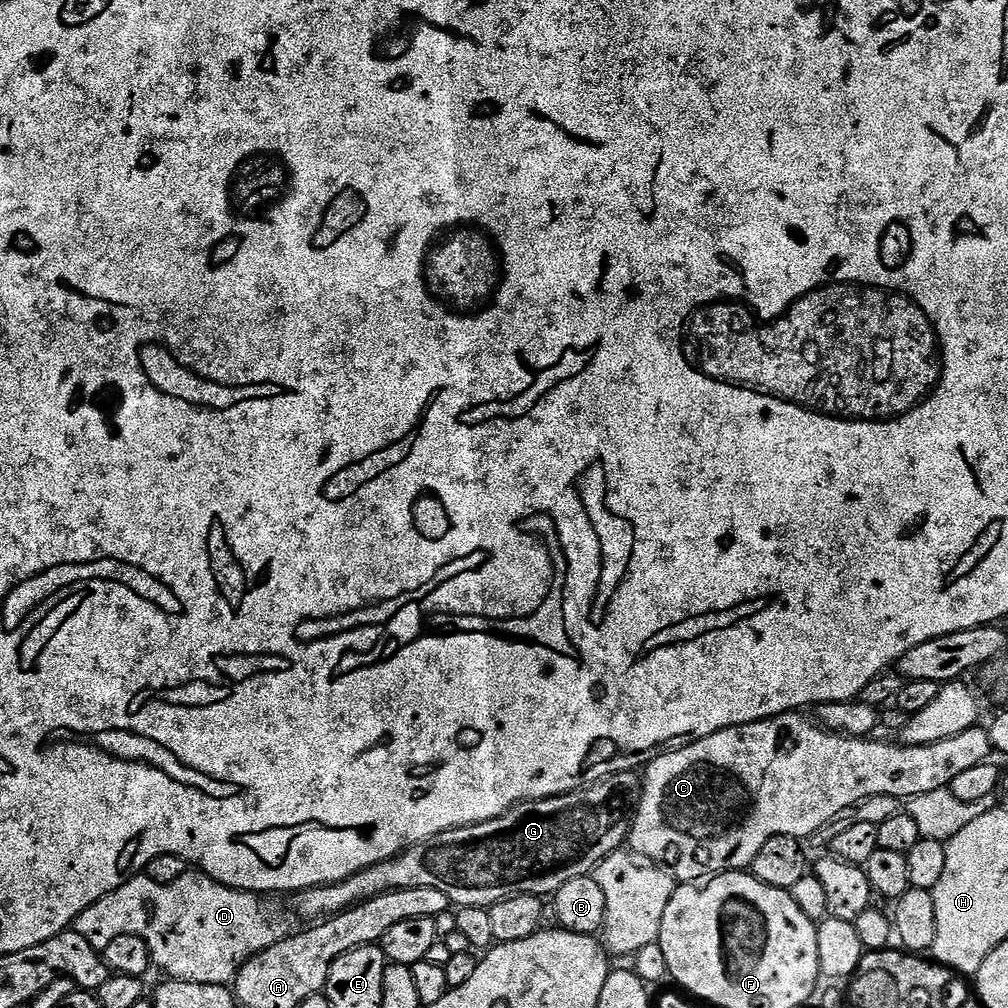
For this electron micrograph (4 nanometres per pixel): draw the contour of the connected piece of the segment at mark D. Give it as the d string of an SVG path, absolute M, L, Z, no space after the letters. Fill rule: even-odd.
M190 870L178 878L173 884L154 882L147 878L127 880L118 890L106 894L106 898L98 898L94 906L82 910L78 914L74 931L82 934L90 946L102 950L114 942L114 938L122 938L122 934L134 934L146 942L153 965L161 968L165 977L174 980L185 980L195 984L231 985L236 979L238 970L250 958L254 958L262 950L274 946L291 936L294 931L294 916L287 907L279 908L271 904L271 899L261 898L255 892L243 892L225 884L219 884L214 878L199 870Z

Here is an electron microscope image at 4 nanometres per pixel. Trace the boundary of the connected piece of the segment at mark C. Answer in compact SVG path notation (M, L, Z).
M799 711L783 712L780 716L771 716L769 720L730 726L726 730L718 730L714 734L701 736L683 746L676 746L668 750L673 750L673 752L665 751L660 754L665 754L665 756L657 755L655 757L657 760L645 772L642 772L642 791L634 809L634 815L630 820L627 839L631 851L647 856L649 860L654 860L661 866L667 865L672 875L680 882L700 882L705 878L718 876L722 872L739 872L752 865L754 858L758 858L758 850L762 850L762 846L766 846L766 842L770 838L792 836L798 841L803 841L804 836L812 836L815 832L822 831L831 820L838 819L847 808L855 809L861 802L875 796L893 796L898 801L908 802L913 796L930 794L930 790L947 788L952 785L954 778L958 778L958 774L964 773L965 770L971 770L973 766L989 763L991 756L988 755L993 755L994 752L989 729L984 726L962 730L962 734L954 734L954 738L946 738L946 742L934 742L930 746L910 746L899 742L887 744L884 740L876 740L877 738L843 736L841 732L830 732L815 719L807 720L804 716L807 715L801 714Z

